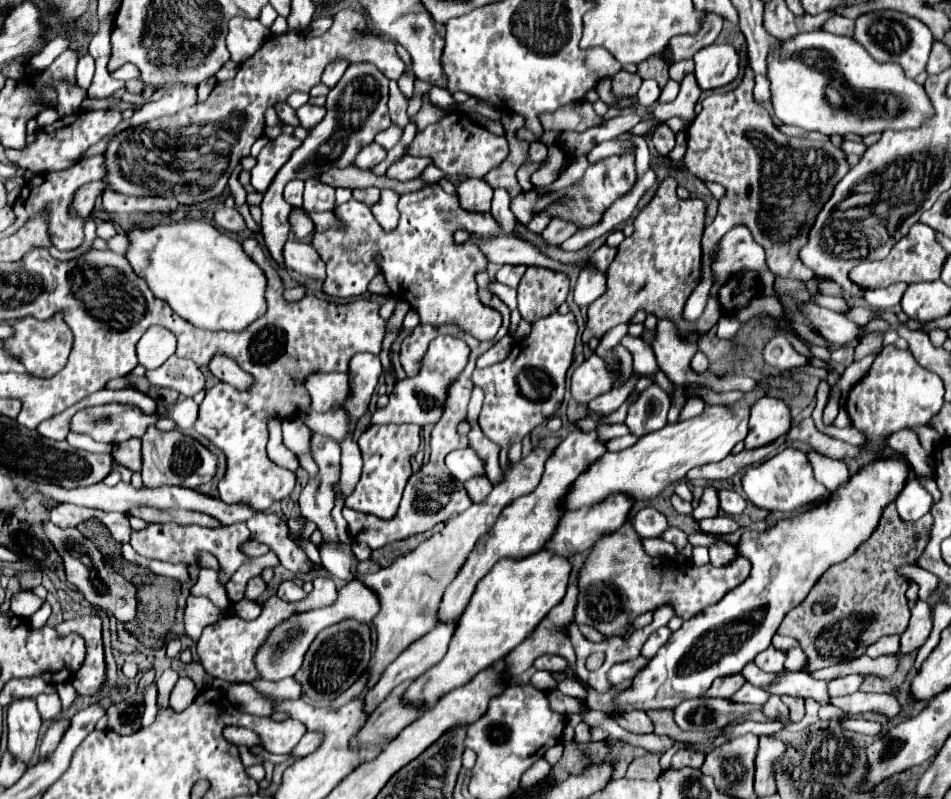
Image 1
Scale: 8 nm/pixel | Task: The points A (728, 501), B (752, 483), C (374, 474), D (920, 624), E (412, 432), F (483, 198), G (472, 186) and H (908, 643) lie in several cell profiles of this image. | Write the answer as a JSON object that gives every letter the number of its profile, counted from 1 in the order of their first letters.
{"A":1,"B":2,"C":3,"D":4,"E":3,"F":5,"G":5,"H":4}

